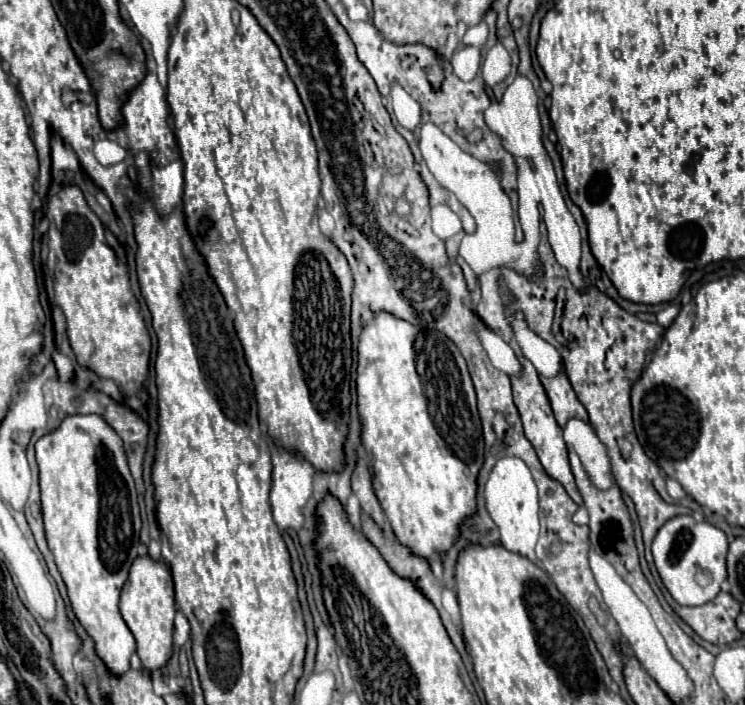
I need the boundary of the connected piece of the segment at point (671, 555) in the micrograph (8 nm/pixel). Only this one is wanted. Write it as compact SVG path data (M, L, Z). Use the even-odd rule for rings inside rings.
M675 516L661 526L653 540L653 560L663 586L683 606L703 606L713 600L727 580L727 536L709 522L695 522L693 516Z

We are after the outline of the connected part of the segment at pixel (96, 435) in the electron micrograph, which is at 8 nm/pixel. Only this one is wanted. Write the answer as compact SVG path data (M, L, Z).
M95 414L89 416L67 416L61 426L43 436L37 444L37 466L39 466L39 484L41 484L41 506L49 550L55 556L55 564L61 572L61 578L67 586L71 608L95 642L95 652L105 664L107 672L115 678L123 676L129 670L131 656L135 652L135 638L127 628L119 612L119 594L129 576L133 560L139 556L141 540L141 518L137 506L135 484L127 468L127 458L123 444L115 430Z

